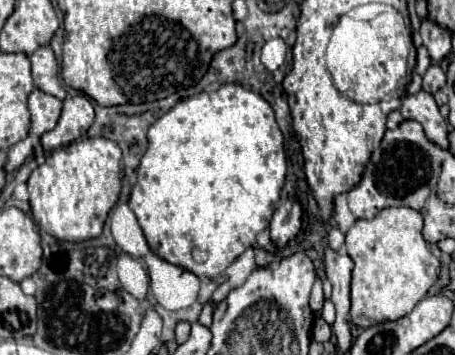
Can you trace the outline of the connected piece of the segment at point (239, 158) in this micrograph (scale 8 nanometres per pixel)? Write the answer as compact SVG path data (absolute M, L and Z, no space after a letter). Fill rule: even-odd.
M238 83L222 85L216 91L202 91L202 93L194 95L194 97L178 101L168 113L164 113L158 121L154 121L150 125L150 129L148 129L148 149L140 159L138 181L132 187L130 201L128 201L130 209L138 217L138 223L142 227L144 235L146 235L150 251L154 255L158 255L160 259L194 273L196 277L208 277L208 279L218 277L238 255L242 255L248 247L256 245L256 235L268 227L270 217L278 207L280 189L284 185L284 175L286 175L286 153L284 153L284 143L282 141L284 141L282 133L278 129L278 123L274 119L274 111L268 105L268 101L262 95L258 95L254 91L248 91Z

